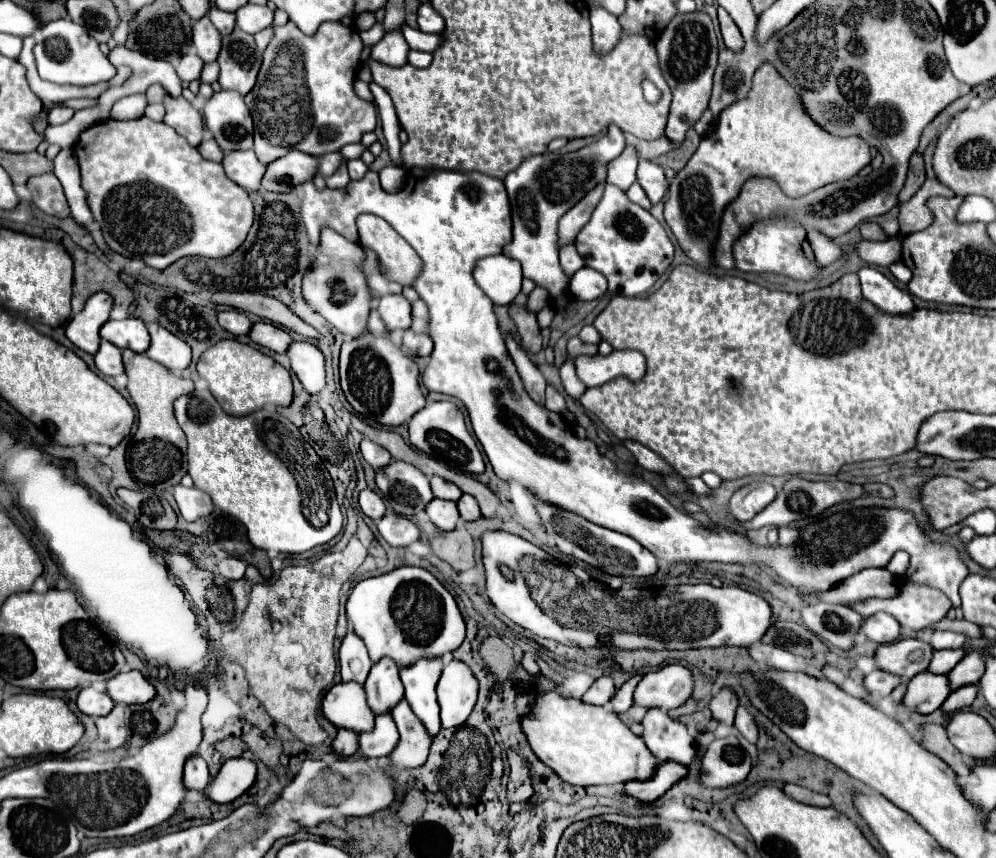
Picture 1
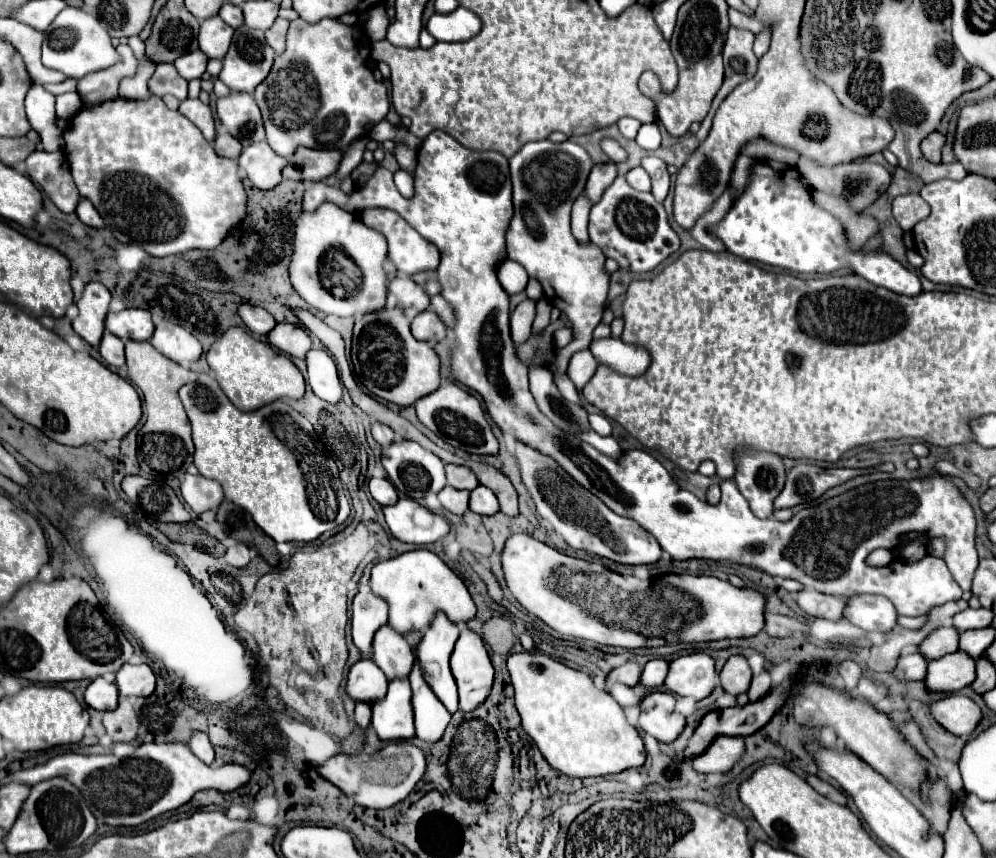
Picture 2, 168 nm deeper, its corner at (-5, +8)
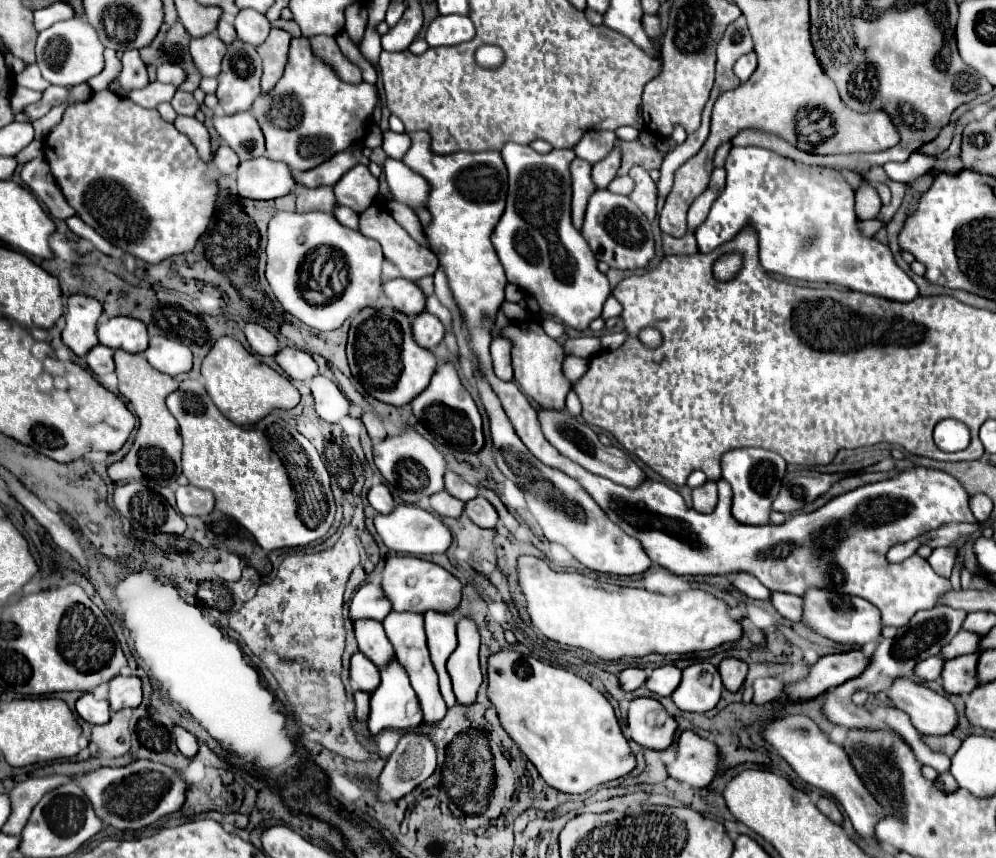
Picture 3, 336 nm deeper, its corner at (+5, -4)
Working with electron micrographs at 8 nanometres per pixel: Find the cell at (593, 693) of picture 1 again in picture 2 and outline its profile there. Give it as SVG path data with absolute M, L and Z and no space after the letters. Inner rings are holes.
M626 662L608 674L606 688L610 688L614 682L622 682L626 686L636 686L640 682L640 674L642 674L642 666L638 662Z

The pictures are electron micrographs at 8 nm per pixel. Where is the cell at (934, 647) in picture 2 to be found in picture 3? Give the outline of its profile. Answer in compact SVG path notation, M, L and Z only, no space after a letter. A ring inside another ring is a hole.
M960 630L960 632L950 640L950 644L946 644L946 646L940 650L940 656L944 656L944 660L952 660L952 658L962 656L962 654L972 654L972 652L978 650L978 642L980 642L980 636L978 636L978 634L970 634L970 632Z

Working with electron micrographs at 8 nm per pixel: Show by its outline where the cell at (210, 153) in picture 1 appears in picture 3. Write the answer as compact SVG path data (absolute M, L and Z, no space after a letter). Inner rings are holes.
M222 144L222 146L214 152L214 156L212 156L212 164L214 164L222 174L234 174L236 168L238 168L238 164L240 164L240 160L238 160L238 156L232 152L232 148L228 148L226 144Z

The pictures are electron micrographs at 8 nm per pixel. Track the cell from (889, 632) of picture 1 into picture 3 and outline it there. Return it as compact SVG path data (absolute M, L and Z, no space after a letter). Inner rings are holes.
M816 588L804 594L804 622L818 634L834 642L852 644L852 646L876 642L882 634L880 612L868 600L858 598L858 596L842 596L842 594L828 592L828 590L816 590Z

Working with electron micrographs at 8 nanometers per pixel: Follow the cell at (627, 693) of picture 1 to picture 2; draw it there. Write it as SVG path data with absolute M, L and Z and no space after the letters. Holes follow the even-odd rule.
M654 658L654 660L650 660L650 662L644 666L640 684L648 686L648 688L658 688L658 686L664 684L666 674L668 674L668 660L664 660L664 658Z

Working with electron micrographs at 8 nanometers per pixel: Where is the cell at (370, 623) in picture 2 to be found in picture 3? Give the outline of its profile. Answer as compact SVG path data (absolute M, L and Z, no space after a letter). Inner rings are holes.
M368 582L354 594L348 612L350 612L352 622L356 622L360 618L370 618L370 620L382 622L390 610L392 610L390 602L384 598L380 586Z

